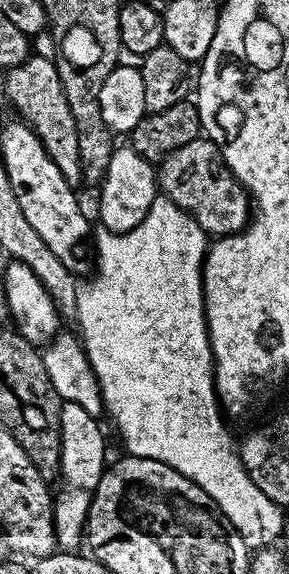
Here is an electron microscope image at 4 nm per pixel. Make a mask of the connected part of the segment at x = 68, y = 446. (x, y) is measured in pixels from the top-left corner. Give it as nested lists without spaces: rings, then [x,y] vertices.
[[[64,401],[60,410],[61,454],[59,478],[65,484],[61,496],[56,495],[53,503],[53,523],[55,524],[58,547],[65,552],[76,551],[83,542],[85,527],[88,523],[89,506],[93,490],[102,478],[107,465],[105,458],[105,438],[98,426],[98,419],[93,417],[77,403]]]

